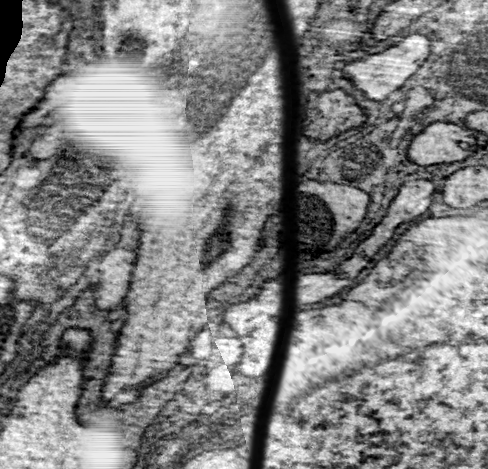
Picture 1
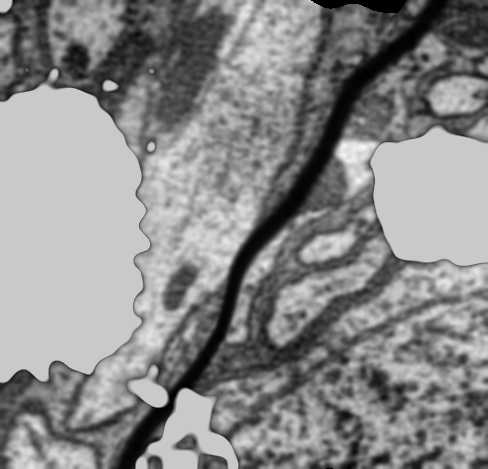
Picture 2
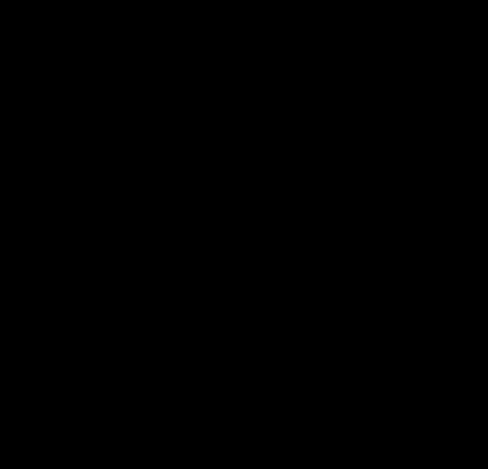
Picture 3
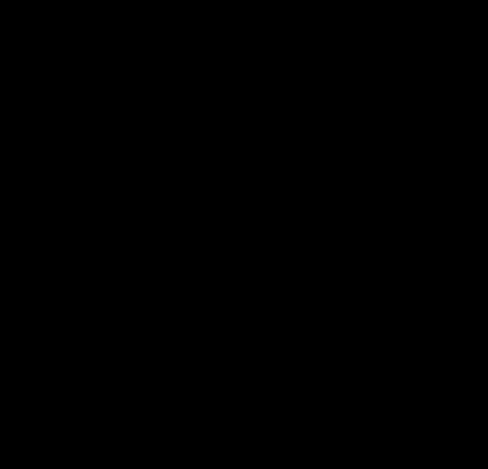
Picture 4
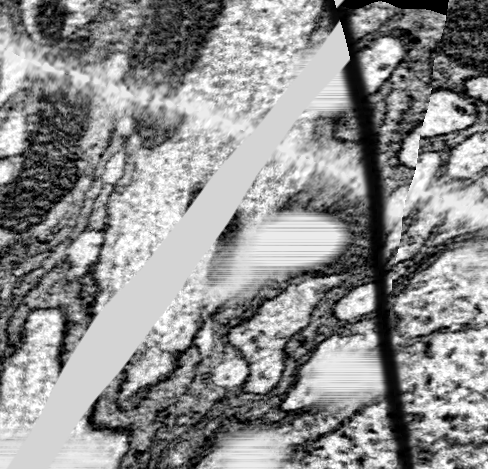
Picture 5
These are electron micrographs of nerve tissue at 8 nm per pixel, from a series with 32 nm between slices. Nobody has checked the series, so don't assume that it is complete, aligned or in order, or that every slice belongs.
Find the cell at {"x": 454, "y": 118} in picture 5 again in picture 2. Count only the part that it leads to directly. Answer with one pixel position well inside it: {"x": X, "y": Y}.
{"x": 459, "y": 96}

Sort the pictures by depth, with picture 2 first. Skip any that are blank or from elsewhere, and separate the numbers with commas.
2, 1, 5

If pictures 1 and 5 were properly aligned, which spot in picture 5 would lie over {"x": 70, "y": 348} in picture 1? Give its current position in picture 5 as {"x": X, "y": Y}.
{"x": 39, "y": 332}

